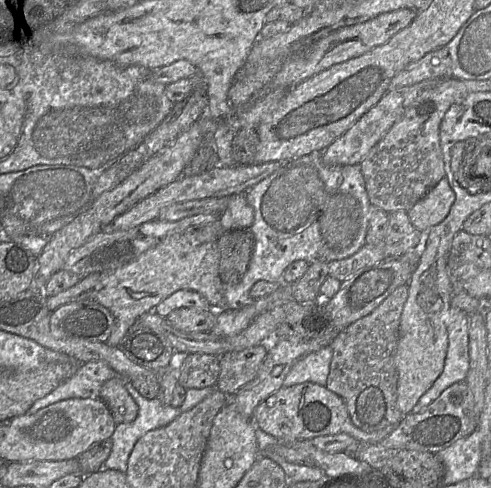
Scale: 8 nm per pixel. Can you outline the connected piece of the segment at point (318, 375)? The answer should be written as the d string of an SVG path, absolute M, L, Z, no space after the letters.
M328 346L302 356L293 364L282 387L287 388L306 382L325 386L332 355L333 351Z

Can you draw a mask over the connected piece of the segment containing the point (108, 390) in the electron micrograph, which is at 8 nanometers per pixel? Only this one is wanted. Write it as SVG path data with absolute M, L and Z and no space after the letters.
M119 376L103 384L100 399L109 408L116 424L132 422L138 415L138 406L126 390L124 380Z

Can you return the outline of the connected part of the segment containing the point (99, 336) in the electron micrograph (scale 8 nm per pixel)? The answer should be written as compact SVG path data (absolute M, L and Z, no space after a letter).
M95 300L65 304L51 312L50 333L60 340L106 343L115 327L113 314Z

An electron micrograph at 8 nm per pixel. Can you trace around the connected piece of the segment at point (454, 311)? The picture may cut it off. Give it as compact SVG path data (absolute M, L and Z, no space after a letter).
M456 306L449 309L447 319L448 347L443 371L412 409L419 413L449 386L465 381L469 370L469 316Z

